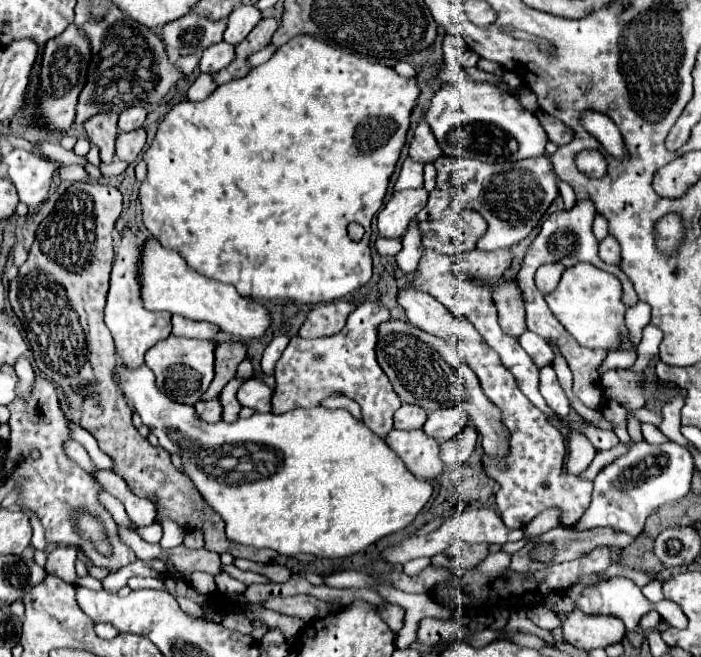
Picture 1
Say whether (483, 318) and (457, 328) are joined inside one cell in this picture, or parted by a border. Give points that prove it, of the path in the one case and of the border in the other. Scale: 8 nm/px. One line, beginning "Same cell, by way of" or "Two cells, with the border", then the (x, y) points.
Two cells, with the border (418, 291), (428, 293), (435, 300), (442, 302), (442, 305), (452, 315), (469, 321), (478, 330), (482, 339), (498, 353), (502, 365), (506, 368)

